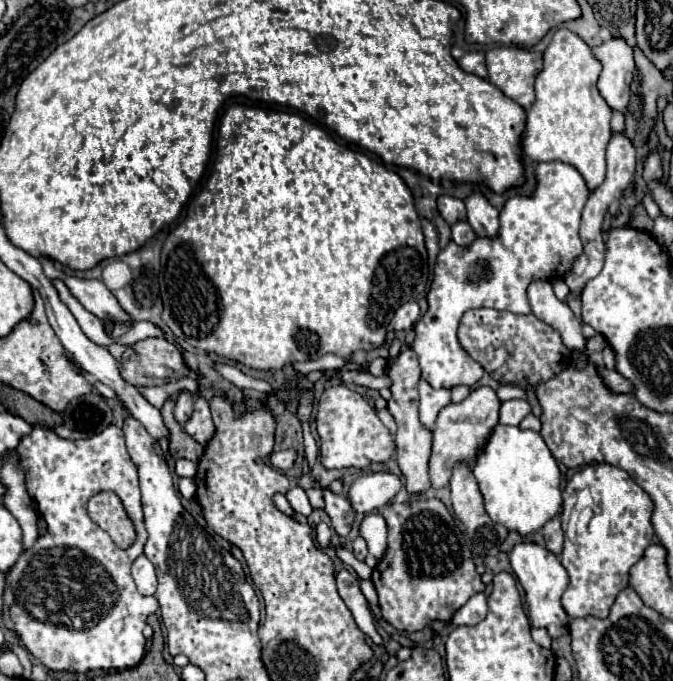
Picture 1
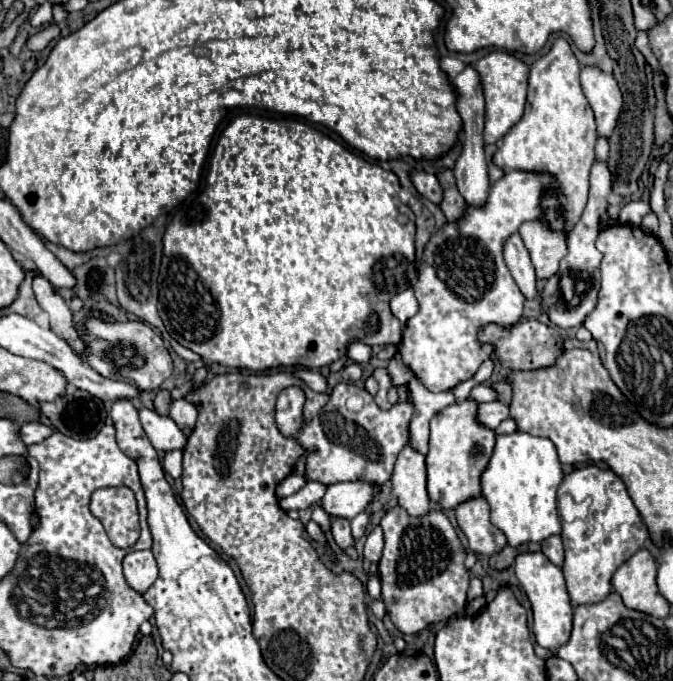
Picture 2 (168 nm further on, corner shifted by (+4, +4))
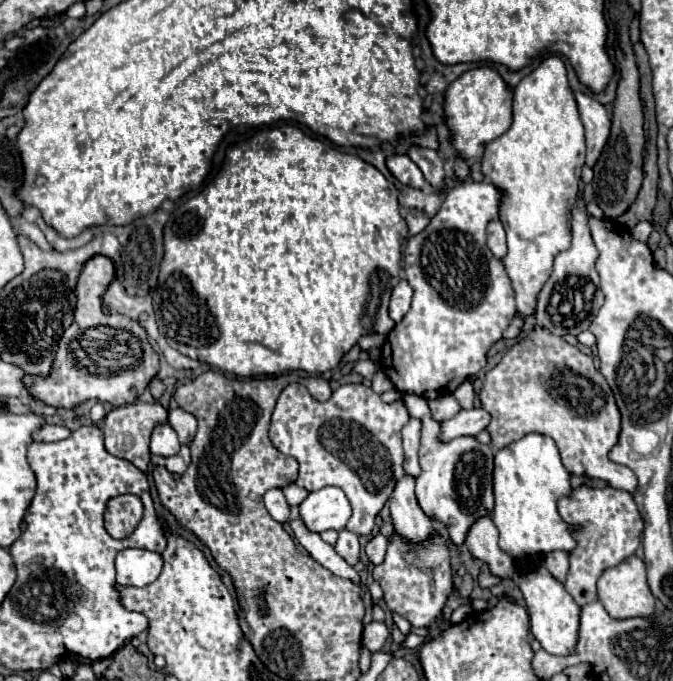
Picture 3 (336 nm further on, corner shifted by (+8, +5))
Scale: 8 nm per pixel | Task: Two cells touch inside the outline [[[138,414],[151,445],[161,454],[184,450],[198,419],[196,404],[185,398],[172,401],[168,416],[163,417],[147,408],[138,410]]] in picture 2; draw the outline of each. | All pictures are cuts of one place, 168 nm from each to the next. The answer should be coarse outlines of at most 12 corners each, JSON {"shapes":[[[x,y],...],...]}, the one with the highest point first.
{"shapes":[[[185,398],[172,401],[168,416],[185,436],[198,419],[196,404]],[[138,410],[156,451],[184,450],[185,436],[169,416]]]}

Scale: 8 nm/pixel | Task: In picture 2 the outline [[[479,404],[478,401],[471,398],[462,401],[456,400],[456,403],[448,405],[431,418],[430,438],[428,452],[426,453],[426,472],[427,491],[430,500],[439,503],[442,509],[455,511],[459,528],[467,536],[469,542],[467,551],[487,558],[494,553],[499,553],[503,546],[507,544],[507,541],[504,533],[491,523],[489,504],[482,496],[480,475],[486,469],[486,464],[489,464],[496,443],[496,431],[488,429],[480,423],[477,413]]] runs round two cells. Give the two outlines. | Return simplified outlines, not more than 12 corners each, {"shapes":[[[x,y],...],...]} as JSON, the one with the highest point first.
{"shapes":[[[456,400],[431,418],[427,491],[454,510],[482,495],[496,431],[479,404]],[[482,495],[454,507],[468,550],[487,558],[506,537]]]}

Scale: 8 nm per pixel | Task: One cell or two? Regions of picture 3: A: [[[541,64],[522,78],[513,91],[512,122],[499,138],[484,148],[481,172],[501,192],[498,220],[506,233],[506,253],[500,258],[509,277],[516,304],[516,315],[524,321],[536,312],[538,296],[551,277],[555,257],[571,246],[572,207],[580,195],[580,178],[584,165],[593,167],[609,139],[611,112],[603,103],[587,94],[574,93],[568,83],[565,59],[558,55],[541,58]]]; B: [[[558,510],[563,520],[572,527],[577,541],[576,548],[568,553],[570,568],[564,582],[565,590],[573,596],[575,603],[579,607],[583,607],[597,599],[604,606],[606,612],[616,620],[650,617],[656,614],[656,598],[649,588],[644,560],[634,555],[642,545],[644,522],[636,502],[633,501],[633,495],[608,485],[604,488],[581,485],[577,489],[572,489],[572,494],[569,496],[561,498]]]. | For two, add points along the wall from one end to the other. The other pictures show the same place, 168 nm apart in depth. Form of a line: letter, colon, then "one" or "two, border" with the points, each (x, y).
A: two, border (574, 93), (578, 116), (583, 127), (586, 164)
B: two, border (633, 555), (629, 555), (615, 565), (607, 567), (600, 574), (595, 584), (596, 598)

